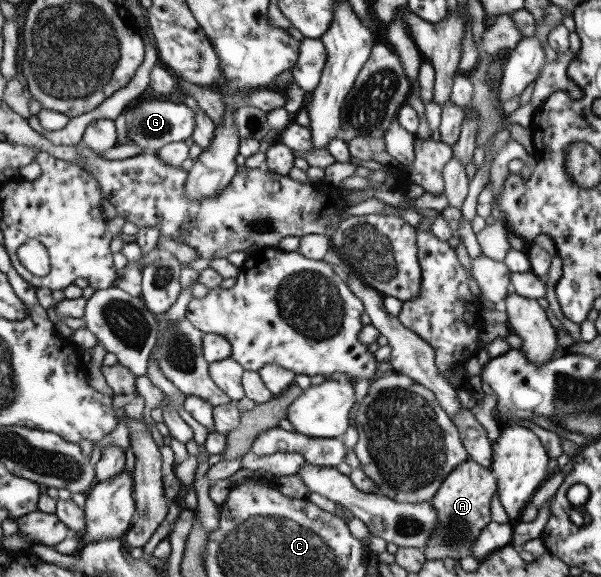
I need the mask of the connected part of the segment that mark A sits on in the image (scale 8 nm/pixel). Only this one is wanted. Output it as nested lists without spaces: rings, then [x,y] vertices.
[[[471,459],[457,465],[443,481],[430,503],[437,511],[437,524],[422,547],[424,558],[427,561],[441,560],[442,558],[460,558],[469,555],[469,547],[475,541],[479,531],[489,523],[489,502],[496,492],[496,480],[492,472],[473,462]]]

